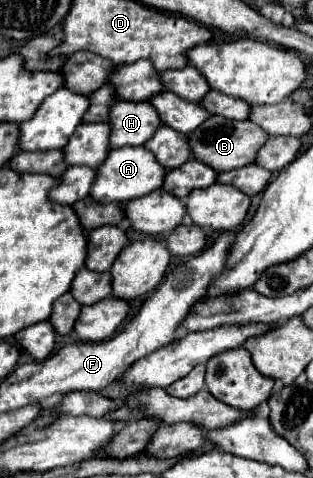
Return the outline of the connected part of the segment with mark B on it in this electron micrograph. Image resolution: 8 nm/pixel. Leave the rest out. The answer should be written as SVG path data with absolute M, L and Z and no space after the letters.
M209 117L187 137L189 137L187 143L189 143L193 159L213 167L215 171L231 171L231 169L253 163L257 149L261 147L261 143L267 141L269 135L265 135L265 131L261 131L257 125L253 125L249 121L231 121L225 117Z

